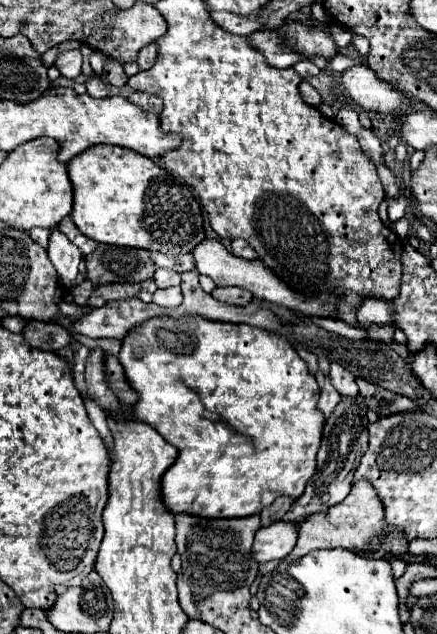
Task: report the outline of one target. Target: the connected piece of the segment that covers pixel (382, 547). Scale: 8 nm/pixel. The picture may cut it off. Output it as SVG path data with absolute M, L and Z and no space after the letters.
M357 481L351 493L331 509L323 513L315 513L307 517L299 525L299 539L293 551L285 557L285 563L295 563L307 553L315 549L335 549L343 547L367 559L397 559L407 553L407 539L405 535L391 535L387 533L387 523L383 521L383 505L367 481Z

